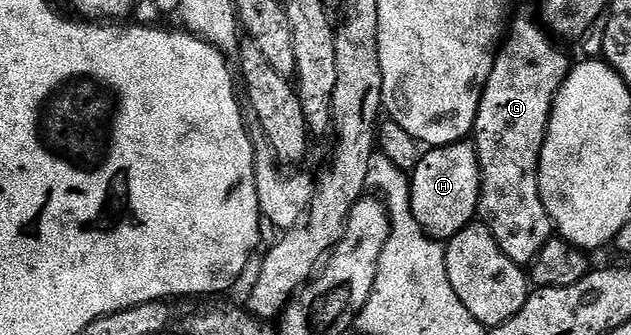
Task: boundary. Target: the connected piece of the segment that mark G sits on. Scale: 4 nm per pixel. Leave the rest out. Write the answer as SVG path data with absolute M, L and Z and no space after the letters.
M535 16L516 17L510 21L506 40L501 44L492 74L484 84L484 94L478 107L474 144L480 164L480 204L478 217L492 229L498 247L516 265L531 266L532 260L542 251L548 241L553 240L554 226L540 198L540 152L546 139L548 120L552 104L568 77L570 60L559 49L557 42L550 39Z

